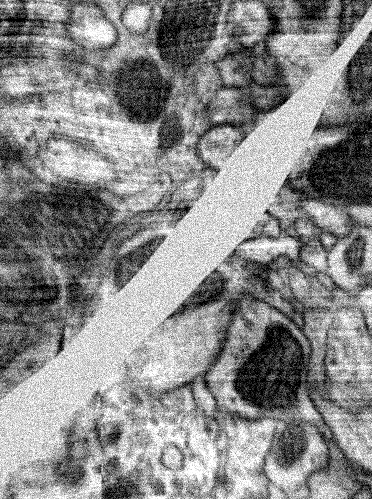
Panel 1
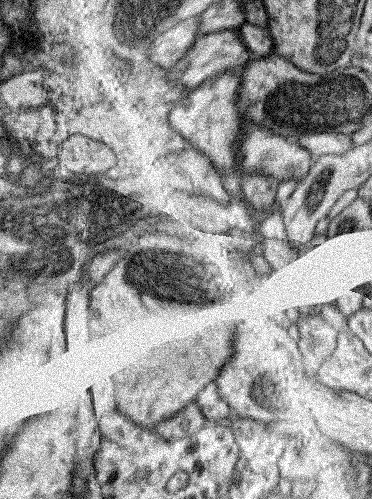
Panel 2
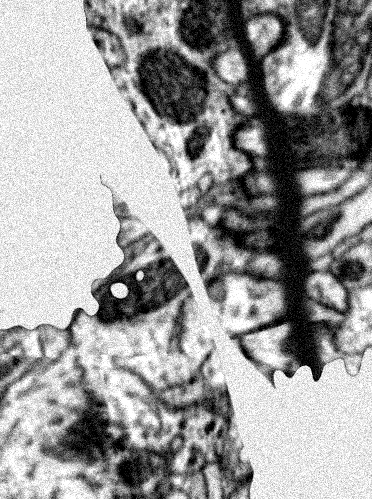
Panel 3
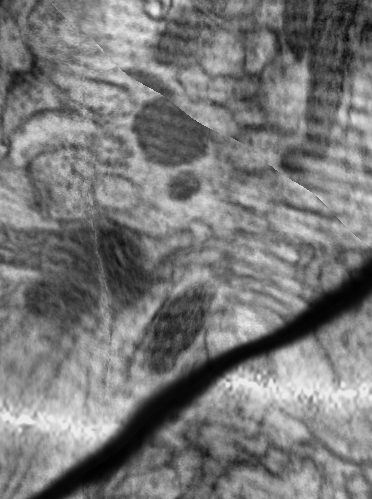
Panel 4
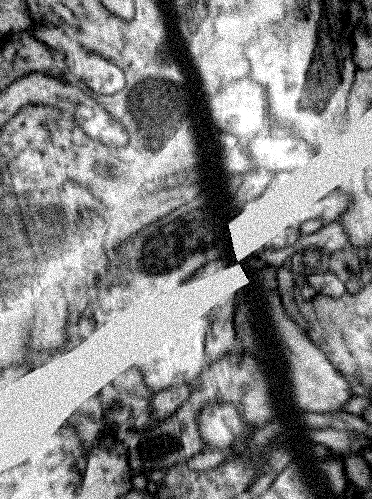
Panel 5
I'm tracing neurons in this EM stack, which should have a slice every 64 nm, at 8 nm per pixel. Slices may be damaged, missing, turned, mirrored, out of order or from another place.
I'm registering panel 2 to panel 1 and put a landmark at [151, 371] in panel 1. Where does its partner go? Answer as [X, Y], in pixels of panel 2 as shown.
[150, 390]

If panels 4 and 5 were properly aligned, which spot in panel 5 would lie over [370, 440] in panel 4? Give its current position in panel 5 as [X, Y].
[370, 432]

